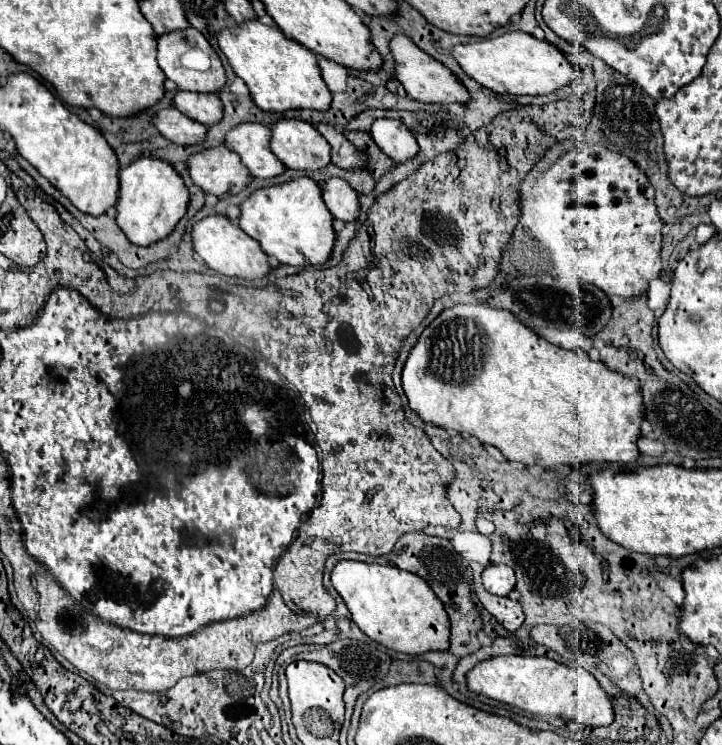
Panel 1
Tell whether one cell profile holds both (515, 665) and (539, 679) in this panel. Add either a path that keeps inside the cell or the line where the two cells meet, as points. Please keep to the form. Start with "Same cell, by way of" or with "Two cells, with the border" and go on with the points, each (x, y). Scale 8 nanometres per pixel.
Same cell, by way of (525, 680)

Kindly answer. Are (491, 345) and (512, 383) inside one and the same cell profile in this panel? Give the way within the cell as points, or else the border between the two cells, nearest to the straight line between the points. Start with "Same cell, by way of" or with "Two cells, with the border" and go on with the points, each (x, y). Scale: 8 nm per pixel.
Same cell, by way of (498, 382)

